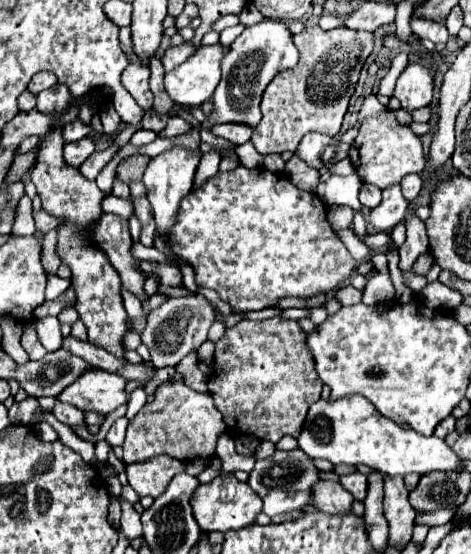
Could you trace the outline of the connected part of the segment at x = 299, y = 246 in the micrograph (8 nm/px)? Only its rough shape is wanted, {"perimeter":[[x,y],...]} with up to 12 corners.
{"perimeter":[[238,166],[188,192],[174,254],[234,314],[348,286],[324,202]]}

